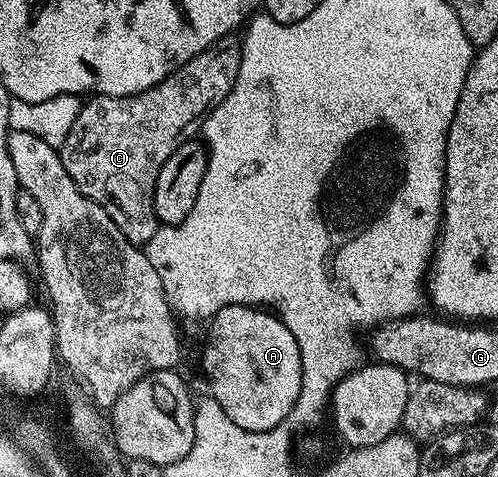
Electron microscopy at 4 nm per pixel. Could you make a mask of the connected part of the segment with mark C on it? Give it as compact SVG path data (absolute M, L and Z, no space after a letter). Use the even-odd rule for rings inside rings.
M235 35L223 36L202 50L202 54L190 58L186 66L174 70L174 74L158 82L158 86L150 86L150 90L133 96L93 95L81 103L78 118L74 118L74 126L70 126L70 134L66 134L66 142L58 150L62 166L66 166L66 174L74 178L74 186L78 186L86 198L98 202L98 206L110 214L114 226L122 230L131 244L145 246L154 236L158 221L152 199L158 182L158 170L162 170L166 158L170 158L178 146L193 139L203 129L204 119L220 105L226 94L230 94L238 78L240 46L241 41Z

